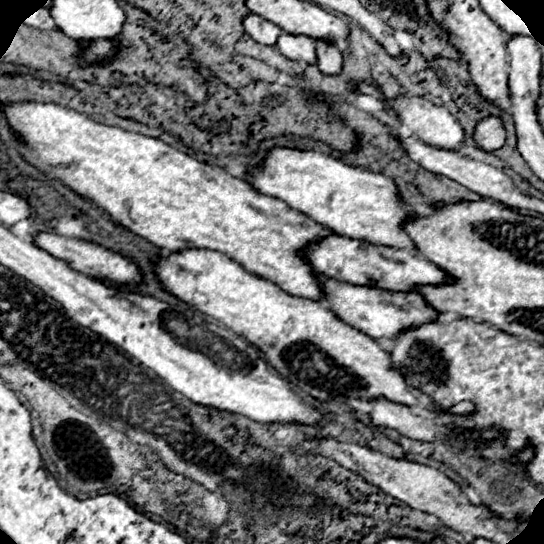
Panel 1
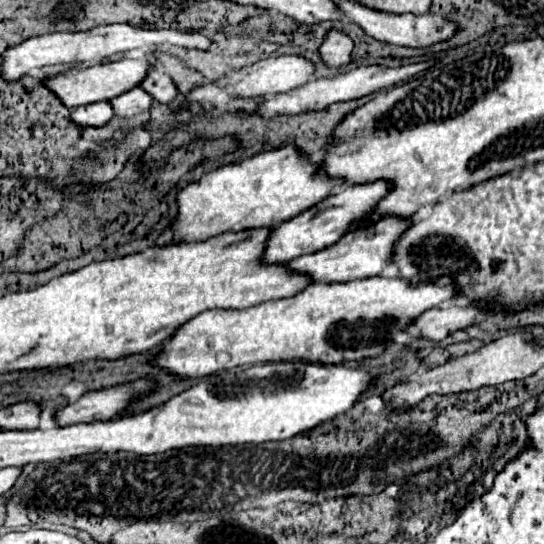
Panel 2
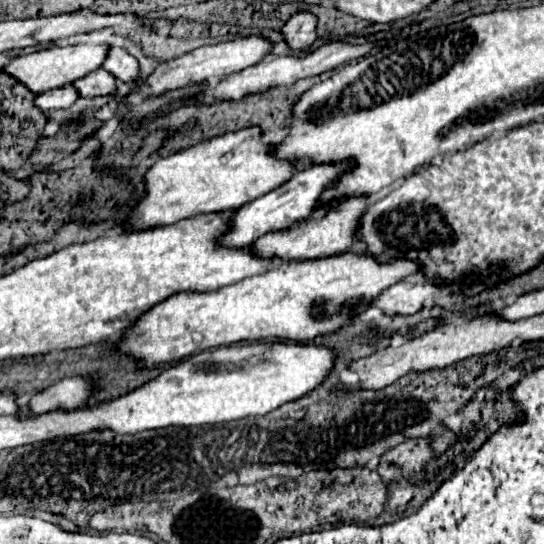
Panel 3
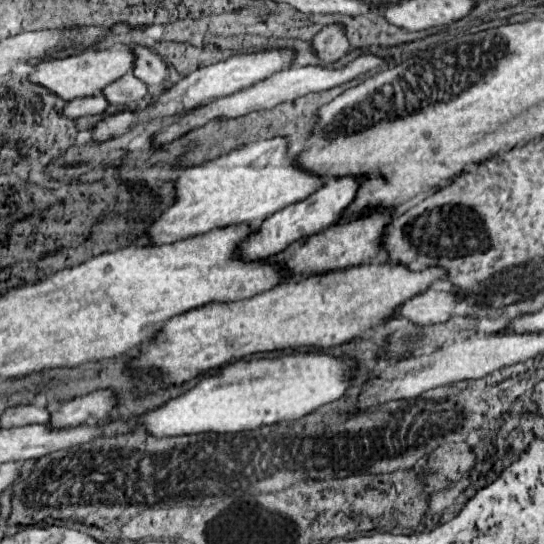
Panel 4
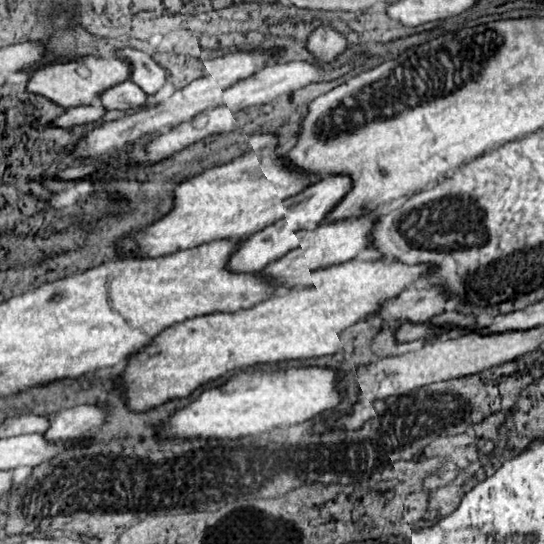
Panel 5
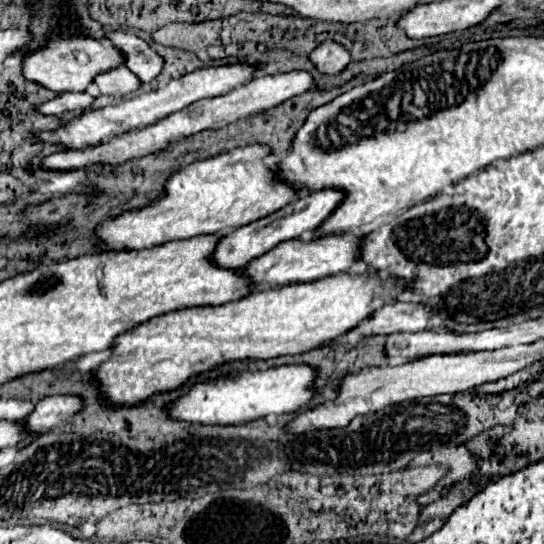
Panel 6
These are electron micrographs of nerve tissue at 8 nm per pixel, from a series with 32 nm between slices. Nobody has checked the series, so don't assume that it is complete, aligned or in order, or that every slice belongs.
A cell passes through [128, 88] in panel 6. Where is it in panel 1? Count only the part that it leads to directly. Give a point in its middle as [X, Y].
[298, 49]

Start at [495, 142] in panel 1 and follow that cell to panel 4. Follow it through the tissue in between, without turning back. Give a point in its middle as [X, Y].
[331, 43]

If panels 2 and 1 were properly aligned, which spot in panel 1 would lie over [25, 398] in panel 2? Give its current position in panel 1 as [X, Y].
[20, 199]

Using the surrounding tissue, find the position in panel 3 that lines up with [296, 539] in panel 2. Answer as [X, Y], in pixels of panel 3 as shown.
[279, 515]

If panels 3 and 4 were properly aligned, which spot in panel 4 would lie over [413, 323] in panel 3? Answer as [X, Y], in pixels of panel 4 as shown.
[448, 329]

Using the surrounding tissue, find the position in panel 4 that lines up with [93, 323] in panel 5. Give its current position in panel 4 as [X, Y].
[90, 316]

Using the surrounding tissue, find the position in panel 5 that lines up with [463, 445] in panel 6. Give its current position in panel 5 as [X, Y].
[471, 432]

